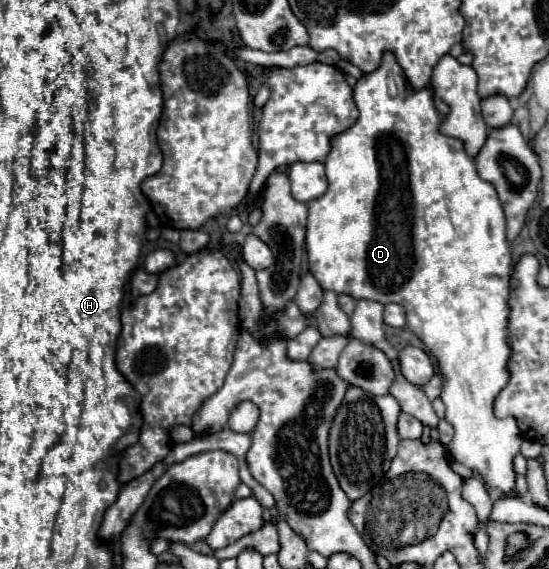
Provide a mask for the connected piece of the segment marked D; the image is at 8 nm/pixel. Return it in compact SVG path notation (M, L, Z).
M386 54L386 56L384 56L384 60L382 60L382 64L380 64L378 70L374 70L372 74L364 74L364 76L356 82L356 86L354 86L354 102L356 102L356 106L358 106L358 110L360 110L360 118L356 120L356 124L354 124L352 128L348 128L346 132L342 132L342 134L338 134L336 138L332 138L332 150L330 150L326 162L324 162L324 166L326 166L326 178L328 178L328 190L326 190L326 194L324 194L322 198L316 198L316 200L308 202L308 226L306 226L308 270L310 270L310 274L318 280L318 284L322 286L322 290L332 290L332 292L336 292L336 294L348 294L348 296L352 296L352 298L356 298L356 300L374 300L374 302L380 302L380 304L382 304L382 302L386 302L386 304L394 302L394 304L404 306L404 310L406 310L406 326L408 326L408 328L410 328L410 330L426 344L428 354L432 354L432 356L438 360L438 368L440 368L438 374L440 374L440 378L442 378L442 394L440 394L440 400L442 400L444 406L446 406L446 416L444 416L444 418L454 426L454 438L452 438L452 442L446 446L448 452L450 452L450 458L456 460L456 462L460 462L460 464L464 464L466 468L470 468L470 470L474 472L474 476L478 476L478 478L486 484L486 490L488 490L488 492L496 488L496 490L500 490L502 496L518 496L518 494L516 494L516 472L512 470L512 460L514 460L514 456L520 452L522 434L520 434L520 430L518 430L516 418L496 418L494 412L492 412L494 398L496 398L498 392L508 384L508 378L510 378L510 372L508 372L508 358L510 358L510 352L512 352L512 350L510 350L510 342L508 342L508 314L510 314L510 310L508 310L508 298L510 298L512 252L510 252L510 244L508 244L508 240L506 240L506 220L504 220L504 210L502 210L502 206L500 206L498 194L496 194L496 190L494 190L492 184L484 182L484 180L476 174L474 160L466 154L464 144L462 144L460 140L456 140L456 138L450 138L450 136L444 136L444 134L438 132L438 126L440 126L442 118L440 118L440 114L436 112L436 108L434 108L434 94L432 94L432 90L430 90L430 88L424 88L424 90L420 90L420 92L412 90L412 88L408 86L406 78L404 78L402 68L396 64L396 60L394 60L392 54Z

